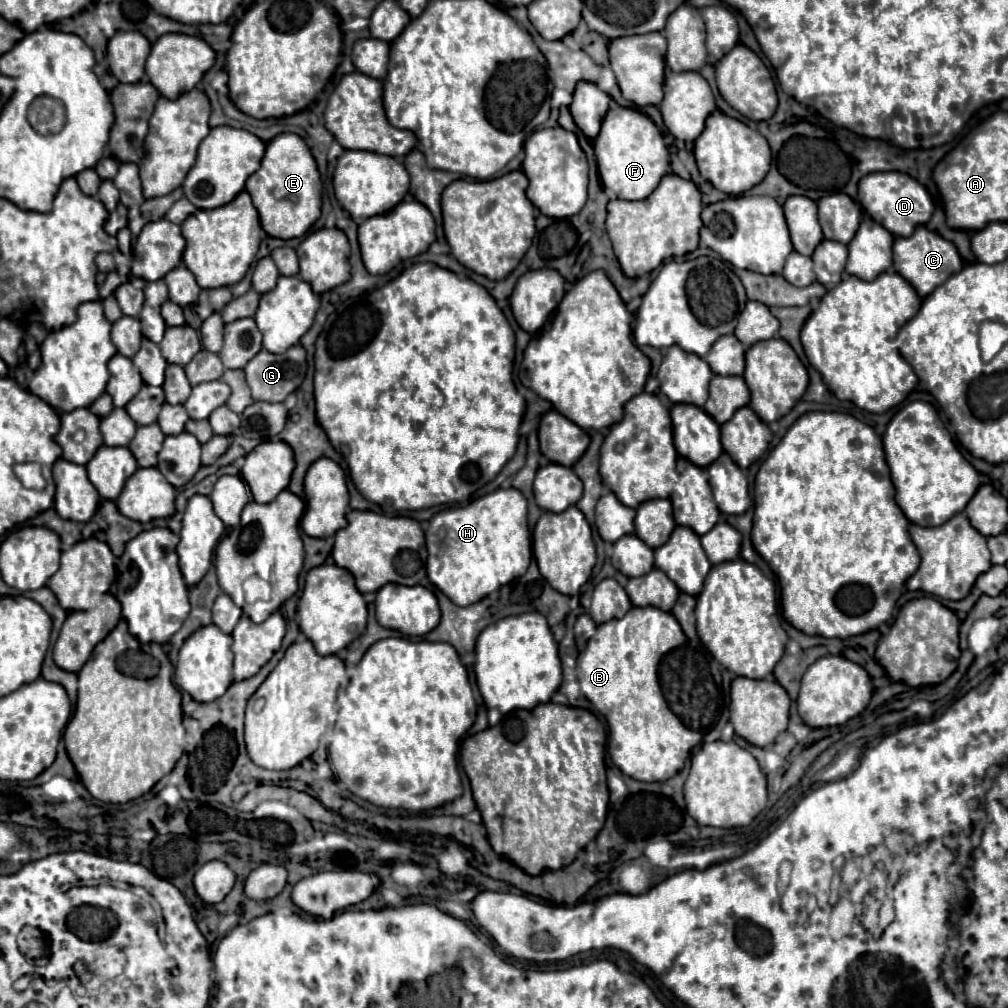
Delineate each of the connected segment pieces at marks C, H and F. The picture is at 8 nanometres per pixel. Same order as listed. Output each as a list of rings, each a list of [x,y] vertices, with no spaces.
[[[918,226],[910,238],[896,238],[893,244],[893,266],[898,274],[902,274],[918,292],[920,298],[928,296],[934,288],[938,288],[948,276],[962,270],[962,258],[956,246],[944,240],[940,234],[928,230],[926,226]]]
[[[498,488],[466,506],[442,510],[430,520],[426,548],[430,582],[454,604],[470,606],[526,572],[532,556],[526,498],[516,488]]]
[[[616,102],[610,104],[602,122],[602,130],[594,142],[594,154],[602,184],[620,200],[648,198],[662,176],[670,172],[670,154],[658,126],[646,114],[634,108],[622,108]]]

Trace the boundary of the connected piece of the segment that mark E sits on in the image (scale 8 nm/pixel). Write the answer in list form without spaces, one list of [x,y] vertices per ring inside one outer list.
[[[278,134],[266,144],[262,166],[246,180],[246,190],[260,214],[262,228],[274,238],[288,240],[304,236],[320,218],[322,182],[318,166],[298,134]]]

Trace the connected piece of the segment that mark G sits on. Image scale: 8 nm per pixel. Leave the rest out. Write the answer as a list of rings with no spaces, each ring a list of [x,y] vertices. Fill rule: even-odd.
[[[300,344],[284,354],[260,350],[244,368],[252,398],[264,402],[284,402],[302,384],[306,370],[306,350]]]

